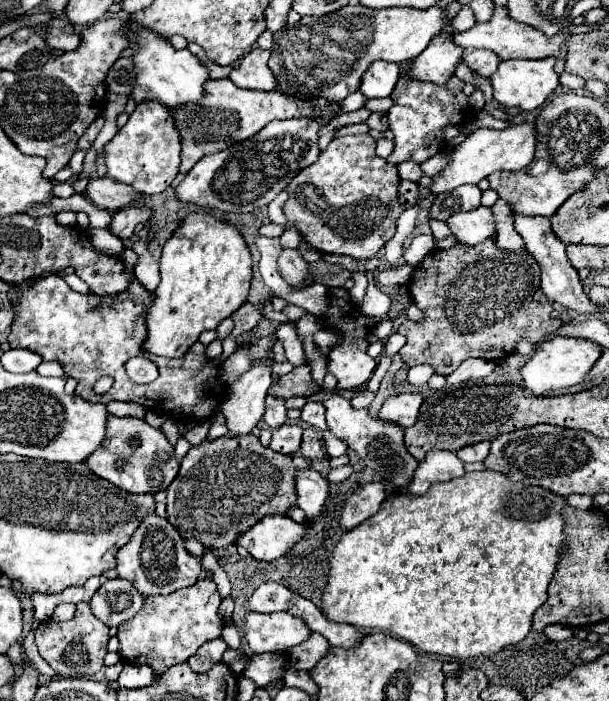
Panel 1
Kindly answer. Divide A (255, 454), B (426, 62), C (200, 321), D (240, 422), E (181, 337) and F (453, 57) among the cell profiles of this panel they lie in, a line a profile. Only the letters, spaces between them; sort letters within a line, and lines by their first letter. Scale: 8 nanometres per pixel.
A
B F
C E
D

